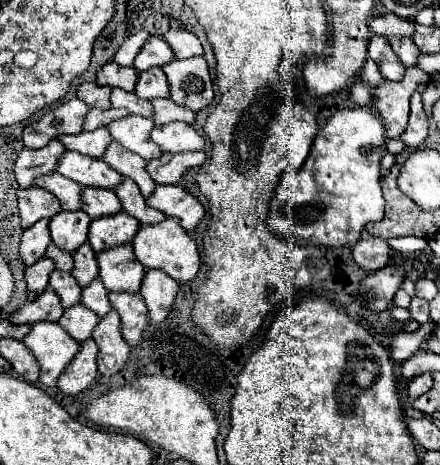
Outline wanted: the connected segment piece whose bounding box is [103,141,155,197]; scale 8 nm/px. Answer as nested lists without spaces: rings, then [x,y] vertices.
[[[111,141],[111,145],[107,145],[103,153],[103,161],[107,161],[109,167],[113,167],[123,177],[131,177],[139,185],[143,197],[149,197],[149,193],[153,193],[155,181],[149,177],[143,157],[127,151],[117,141]]]

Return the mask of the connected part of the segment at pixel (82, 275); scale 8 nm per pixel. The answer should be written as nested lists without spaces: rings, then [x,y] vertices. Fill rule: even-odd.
[[[83,243],[75,253],[73,253],[73,271],[71,275],[77,279],[77,283],[81,287],[89,285],[95,277],[97,277],[97,259],[95,259],[95,251],[91,249],[89,243]]]

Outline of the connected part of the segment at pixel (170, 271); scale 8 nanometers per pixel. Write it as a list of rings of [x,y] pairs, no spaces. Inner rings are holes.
[[[167,217],[165,221],[157,223],[157,225],[141,225],[131,243],[133,243],[133,253],[137,255],[137,259],[143,267],[165,271],[175,281],[181,281],[181,283],[191,281],[201,267],[195,241],[187,235],[187,231],[173,217]]]

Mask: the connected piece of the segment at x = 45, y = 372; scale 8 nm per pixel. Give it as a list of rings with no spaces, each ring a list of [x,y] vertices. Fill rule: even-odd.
[[[51,321],[33,323],[31,331],[23,337],[23,343],[39,361],[39,381],[47,387],[57,385],[57,377],[79,351],[79,343],[65,329],[61,329],[59,323]]]

